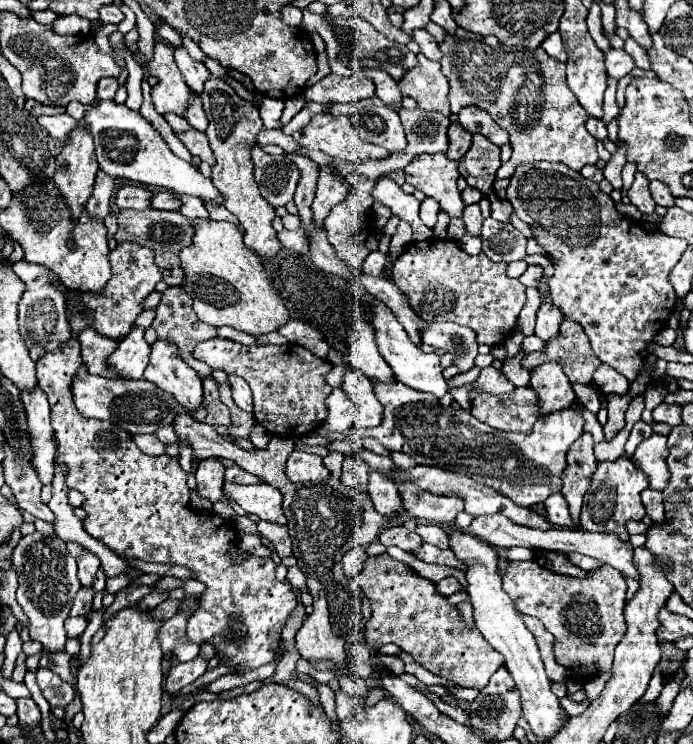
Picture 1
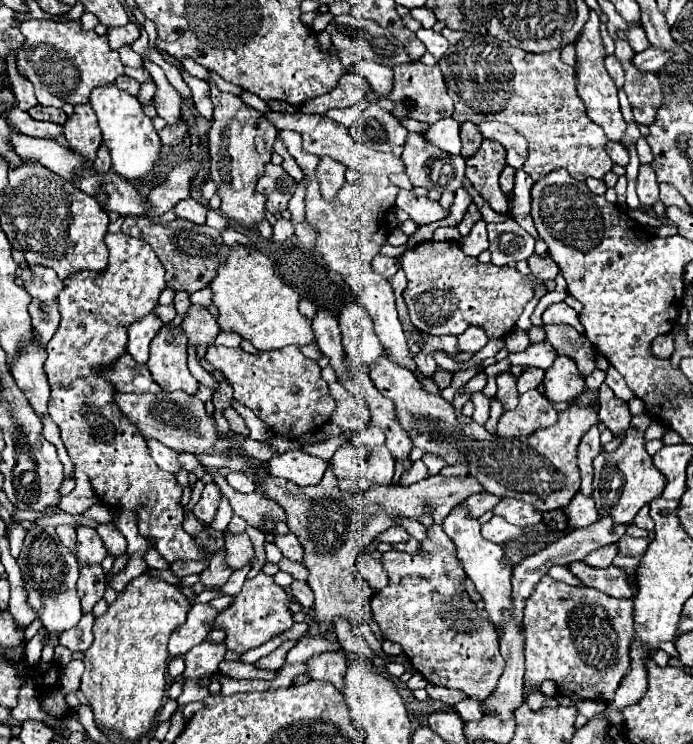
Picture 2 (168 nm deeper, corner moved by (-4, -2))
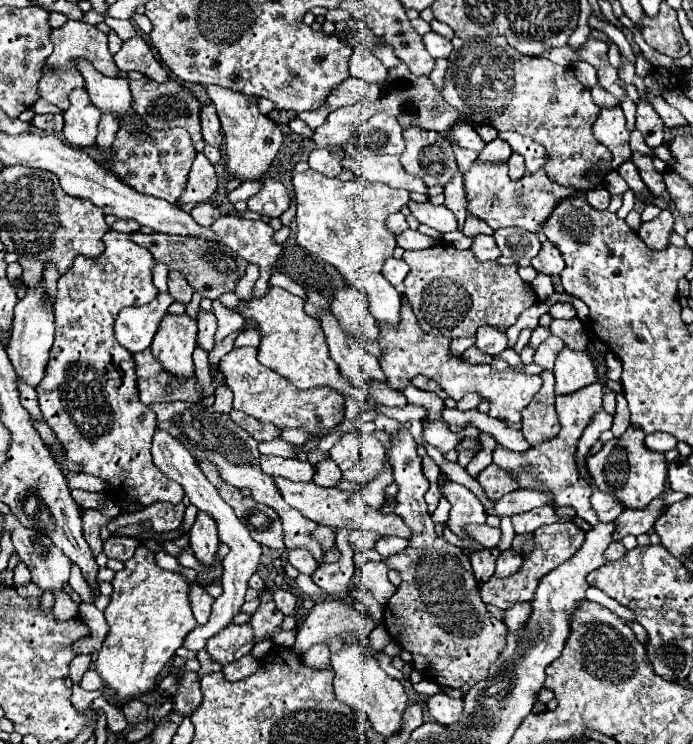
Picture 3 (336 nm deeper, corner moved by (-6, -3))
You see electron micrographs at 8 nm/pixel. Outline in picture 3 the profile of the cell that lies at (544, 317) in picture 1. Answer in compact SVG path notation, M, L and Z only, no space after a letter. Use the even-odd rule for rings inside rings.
M557 302L551 306L549 310L551 318L561 318L561 320L571 320L571 318L577 318L577 312L571 304L565 304L565 302Z

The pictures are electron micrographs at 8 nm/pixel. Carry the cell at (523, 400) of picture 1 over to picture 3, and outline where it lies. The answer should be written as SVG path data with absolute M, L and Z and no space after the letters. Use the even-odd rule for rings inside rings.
M551 370L541 372L543 386L541 390L533 396L531 404L521 412L521 432L525 440L535 446L541 444L547 438L553 438L559 432L559 420L555 412L555 378Z

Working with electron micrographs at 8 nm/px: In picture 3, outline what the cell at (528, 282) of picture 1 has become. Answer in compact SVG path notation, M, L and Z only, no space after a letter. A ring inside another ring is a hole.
M545 240L543 246L541 246L541 250L539 250L539 254L531 260L531 266L533 266L537 272L541 272L541 274L557 276L557 274L563 272L565 262L563 262L559 250L557 250L549 240Z

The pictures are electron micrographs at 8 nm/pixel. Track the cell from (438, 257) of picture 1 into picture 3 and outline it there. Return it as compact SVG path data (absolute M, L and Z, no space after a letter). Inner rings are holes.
M445 242L425 250L405 252L403 260L411 266L405 278L407 300L423 332L433 336L475 336L477 328L483 324L491 324L499 328L499 332L505 332L523 310L537 304L533 288L519 278L517 266L513 264L479 262L473 258L473 252L457 250Z

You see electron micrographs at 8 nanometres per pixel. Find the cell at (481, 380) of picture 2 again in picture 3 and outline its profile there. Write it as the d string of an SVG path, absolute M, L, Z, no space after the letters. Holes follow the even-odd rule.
M469 392L469 394L465 394L465 396L457 402L457 408L459 408L459 410L471 410L471 408L477 408L479 402L481 402L481 394L479 394L479 392Z

